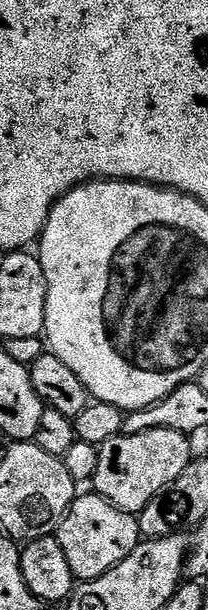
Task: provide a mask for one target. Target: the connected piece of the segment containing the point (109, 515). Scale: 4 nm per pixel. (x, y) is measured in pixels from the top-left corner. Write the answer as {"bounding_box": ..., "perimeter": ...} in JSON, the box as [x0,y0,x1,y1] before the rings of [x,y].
{"bounding_box":[54,493,142,582],"perimeter":[[[81,493],[72,501],[72,506],[54,531],[62,556],[66,556],[66,564],[70,564],[73,579],[80,582],[89,582],[110,572],[110,568],[126,560],[126,556],[130,556],[142,541],[139,521],[133,515],[119,510],[100,494],[87,493]]]}

